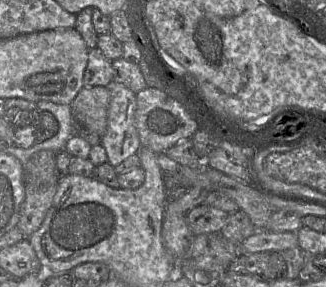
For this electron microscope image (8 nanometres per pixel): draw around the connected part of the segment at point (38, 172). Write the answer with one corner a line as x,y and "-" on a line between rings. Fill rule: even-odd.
40,150
24,164
25,198
17,226
25,238
40,228
52,206
59,184
56,155
51,150

